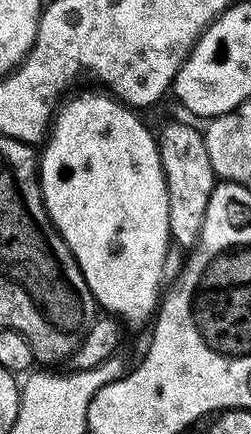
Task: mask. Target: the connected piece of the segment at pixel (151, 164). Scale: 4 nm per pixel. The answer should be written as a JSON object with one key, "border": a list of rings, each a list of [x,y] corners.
{"border":[[[100,89],[84,90],[88,91],[82,92],[77,99],[69,98],[60,105],[52,121],[50,137],[45,138],[42,150],[38,155],[40,188],[42,189],[42,197],[46,205],[46,213],[50,217],[50,221],[56,226],[58,234],[66,241],[70,253],[74,253],[74,257],[86,277],[86,285],[90,285],[90,293],[96,298],[97,304],[109,315],[114,315],[120,319],[124,317],[130,323],[146,322],[145,324],[147,324],[158,310],[158,304],[162,299],[160,282],[164,279],[164,266],[169,266],[170,263],[168,257],[168,248],[170,246],[170,236],[168,233],[168,190],[166,189],[166,177],[162,173],[160,145],[154,131],[151,131],[136,116],[139,114],[129,107],[127,103],[120,102],[119,99]]]}

